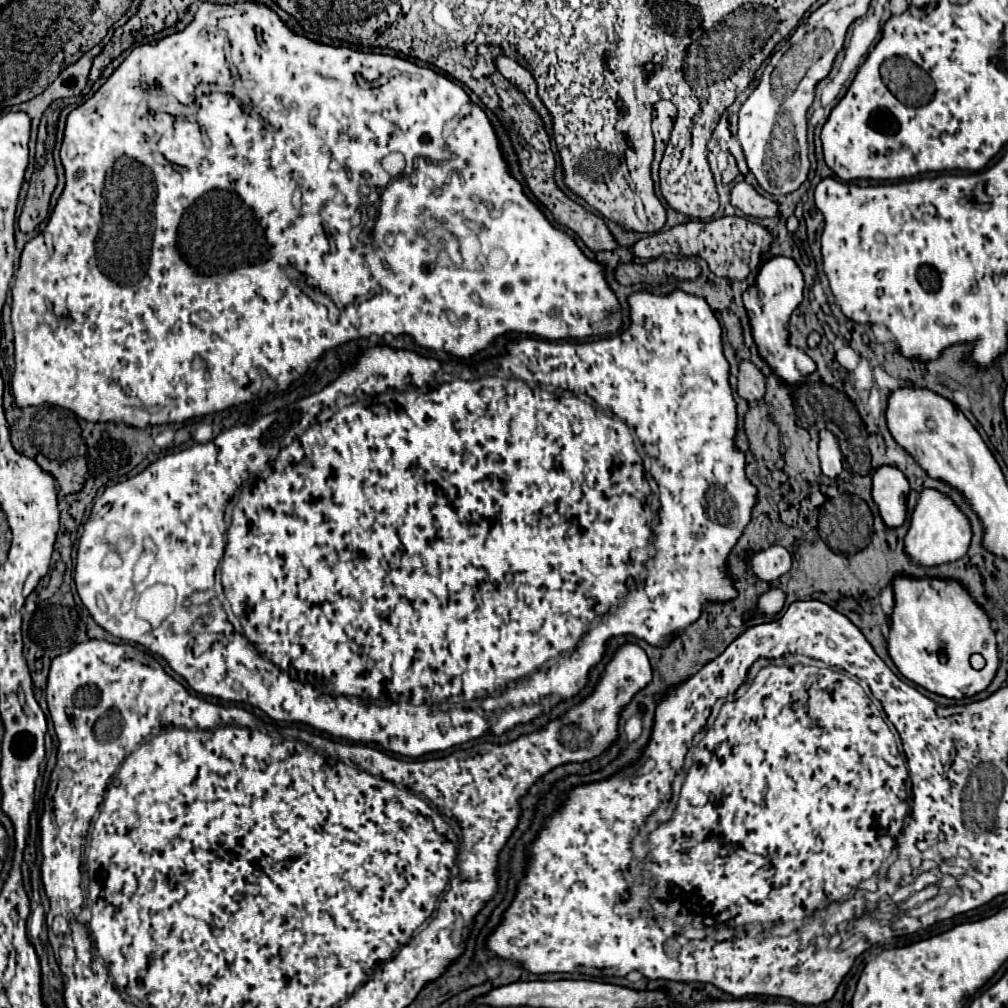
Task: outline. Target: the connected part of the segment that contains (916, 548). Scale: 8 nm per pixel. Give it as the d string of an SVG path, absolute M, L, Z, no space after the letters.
M931 488L923 490L911 516L909 532L905 536L905 554L917 566L931 568L959 560L967 552L969 542L971 542L971 524L965 518L965 514L961 514L961 510L953 504L953 500Z

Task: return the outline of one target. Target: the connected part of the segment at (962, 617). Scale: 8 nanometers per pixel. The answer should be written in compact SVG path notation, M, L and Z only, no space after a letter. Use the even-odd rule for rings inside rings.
M897 578L893 590L895 608L889 628L889 656L897 670L913 684L951 700L971 698L983 692L997 672L999 658L989 618L973 604L971 594L955 580L929 578ZM971 654L985 658L987 664L983 670L971 668Z

